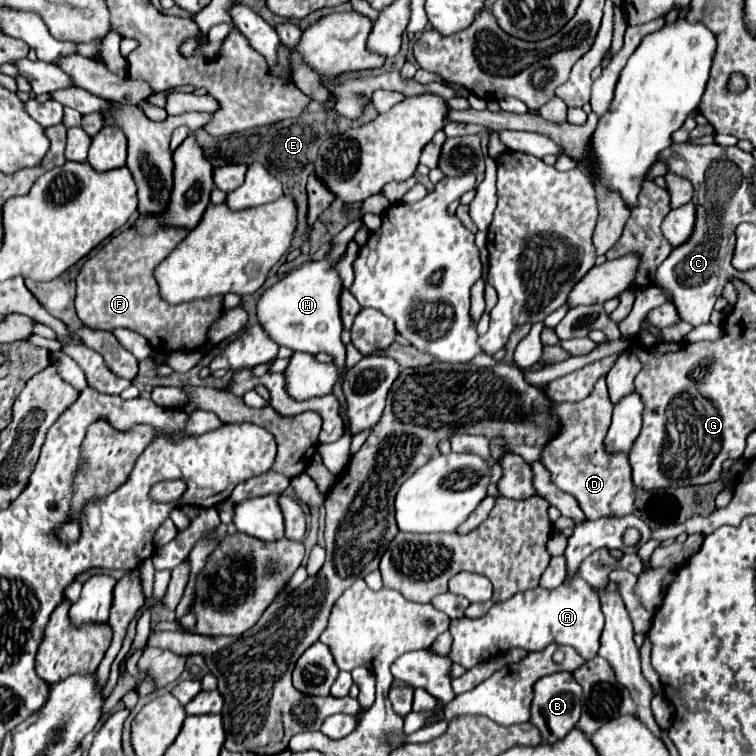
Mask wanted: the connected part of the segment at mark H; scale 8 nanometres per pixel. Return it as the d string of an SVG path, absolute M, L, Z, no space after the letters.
M362 220L348 224L340 234L336 234L336 238L332 238L332 248L326 258L306 262L302 268L292 270L280 282L268 288L258 300L258 320L264 326L264 330L272 336L272 340L276 340L280 346L292 348L294 352L308 352L308 354L328 352L330 356L334 356L338 372L344 370L344 358L346 358L346 348L340 340L342 332L340 292L344 286L334 266L344 256L346 244L354 238L360 226Z

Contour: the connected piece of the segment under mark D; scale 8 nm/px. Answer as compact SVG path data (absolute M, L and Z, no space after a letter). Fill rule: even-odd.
M604 378L598 380L594 392L580 402L552 404L554 414L560 418L560 434L544 446L542 464L552 474L552 482L572 494L588 520L604 516L628 516L634 512L634 484L630 464L624 454L610 456L604 450L604 438L612 418L612 402Z

